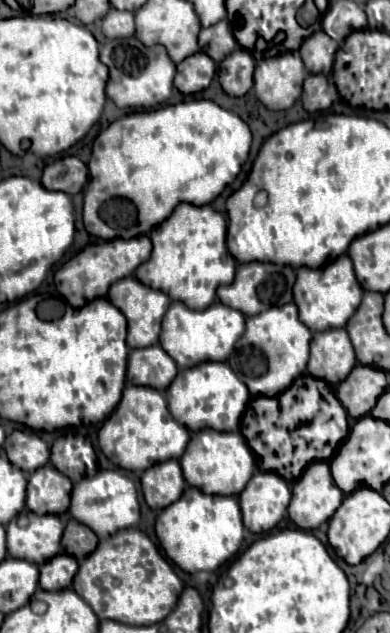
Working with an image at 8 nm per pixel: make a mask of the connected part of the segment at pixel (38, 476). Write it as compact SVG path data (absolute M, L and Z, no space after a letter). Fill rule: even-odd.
M48 463L30 475L26 505L36 515L64 515L68 511L70 491L72 481Z

